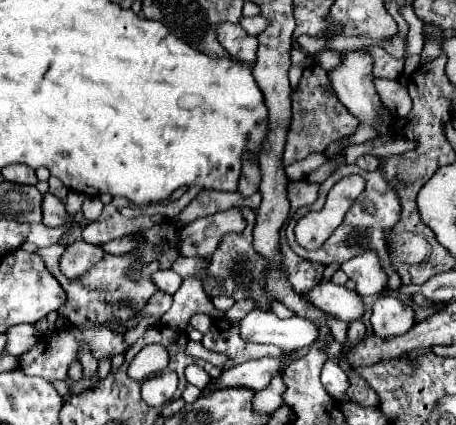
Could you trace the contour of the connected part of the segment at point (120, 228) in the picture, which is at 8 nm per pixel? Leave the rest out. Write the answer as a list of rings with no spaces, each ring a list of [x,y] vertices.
[[[107,205],[101,217],[83,229],[83,239],[87,243],[109,243],[111,239],[137,233],[137,219],[123,219],[117,207]]]

